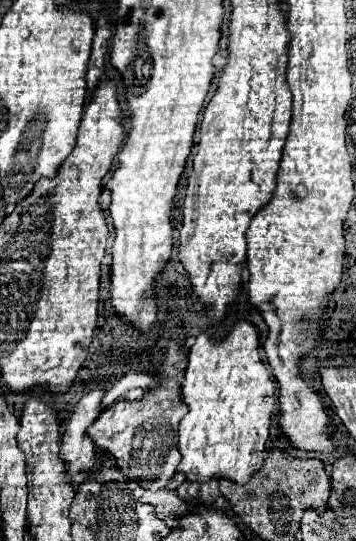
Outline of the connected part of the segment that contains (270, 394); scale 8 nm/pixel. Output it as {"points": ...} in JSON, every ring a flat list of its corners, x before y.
{"points":[[237,320,225,338,201,332,189,350,189,364,185,380,181,384,181,398,189,406,189,412,179,424,179,452,183,456,177,472,183,472,187,480,205,482,213,476,229,478,237,484,247,484,249,476,263,464,263,452,269,440,269,426,275,408,275,384,267,366,259,354,259,332,247,320]]}

